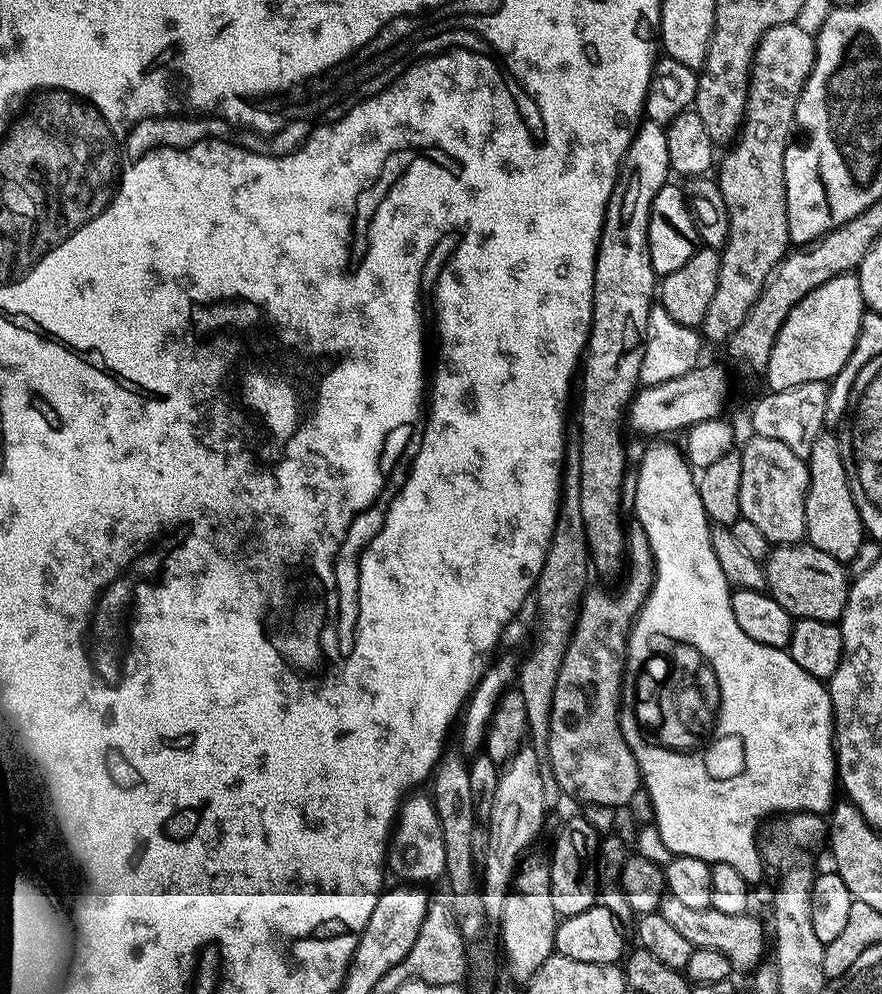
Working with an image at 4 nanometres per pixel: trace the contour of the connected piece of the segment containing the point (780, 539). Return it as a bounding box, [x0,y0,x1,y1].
[739,435,808,546]

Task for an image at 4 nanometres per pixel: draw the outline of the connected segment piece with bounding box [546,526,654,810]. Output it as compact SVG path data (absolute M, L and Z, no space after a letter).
M632 526L626 532L626 572L628 568L628 577L624 580L624 585L617 592L603 592L600 588L589 587L585 591L582 602L580 603L580 613L576 619L576 625L572 631L572 637L568 640L566 654L562 658L562 666L558 670L558 680L554 682L554 700L550 706L550 722L548 723L548 750L546 753L547 767L551 768L556 784L565 797L577 796L581 800L581 805L597 804L606 806L615 810L622 809L623 804L628 804L636 796L636 791L641 791L640 771L638 764L634 762L634 756L627 742L624 741L624 735L620 730L620 682L624 674L624 649L628 647L628 633L632 630L632 621L640 614L640 607L644 605L644 600L648 592L652 589L652 577L654 575L654 565L652 563L652 551L648 545L646 534L638 526Z

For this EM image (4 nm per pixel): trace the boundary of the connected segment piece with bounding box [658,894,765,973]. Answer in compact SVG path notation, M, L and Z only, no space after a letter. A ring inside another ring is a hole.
M667 894L661 896L658 911L666 922L671 922L692 943L693 948L718 950L718 954L726 957L737 973L751 973L765 959L764 928L752 914L722 914L722 910L712 907L690 910L690 906Z

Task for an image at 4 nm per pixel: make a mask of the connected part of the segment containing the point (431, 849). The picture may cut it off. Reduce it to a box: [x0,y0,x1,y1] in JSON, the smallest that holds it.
[386,795,446,885]

